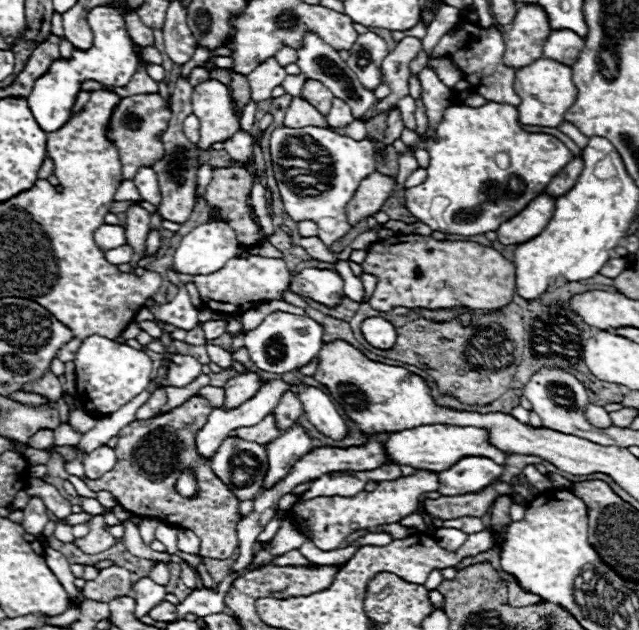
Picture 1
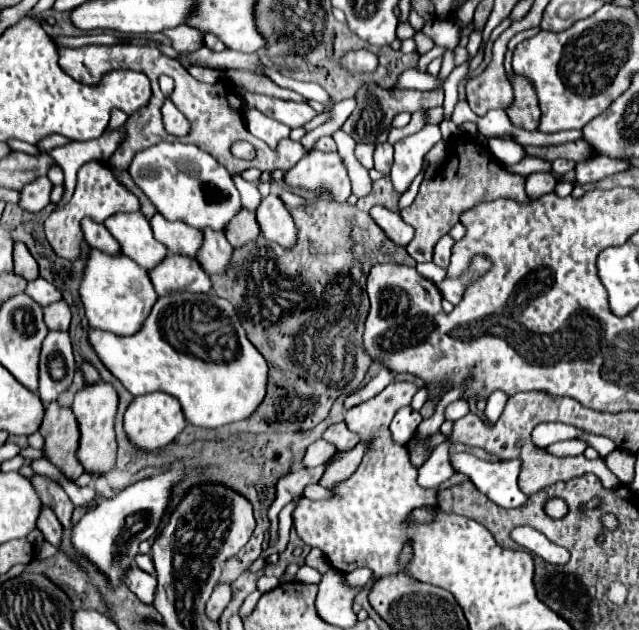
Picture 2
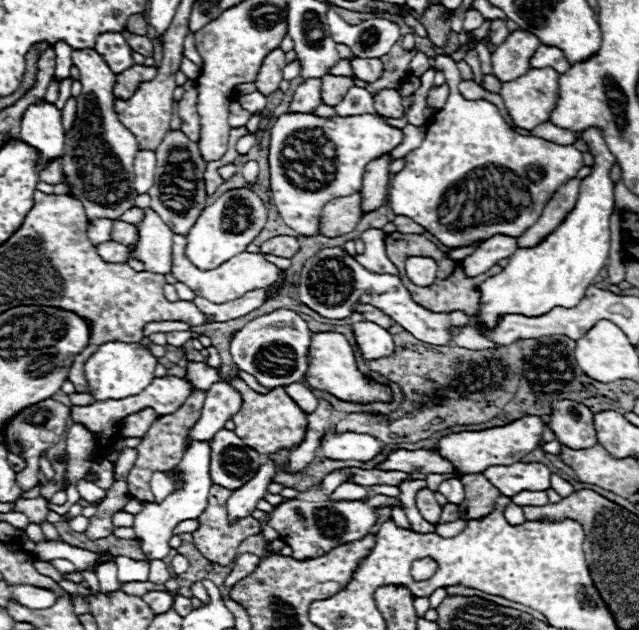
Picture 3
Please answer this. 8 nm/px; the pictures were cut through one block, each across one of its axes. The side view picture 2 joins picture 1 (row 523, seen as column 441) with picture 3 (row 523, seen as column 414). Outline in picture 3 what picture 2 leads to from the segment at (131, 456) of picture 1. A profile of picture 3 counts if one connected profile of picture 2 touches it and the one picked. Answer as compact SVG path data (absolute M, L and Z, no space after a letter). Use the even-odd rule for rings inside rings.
M214 484L212 490L210 490L210 502L208 502L208 508L202 512L202 516L196 518L196 520L200 522L200 526L198 526L198 530L192 532L192 536L194 536L194 546L196 546L210 562L220 564L220 566L228 566L230 562L236 560L236 548L240 546L242 540L246 540L248 536L254 536L254 534L262 534L260 520L256 520L256 518L252 518L252 516L240 518L240 520L236 520L234 524L228 522L226 500L228 500L230 494L232 494L232 490Z

